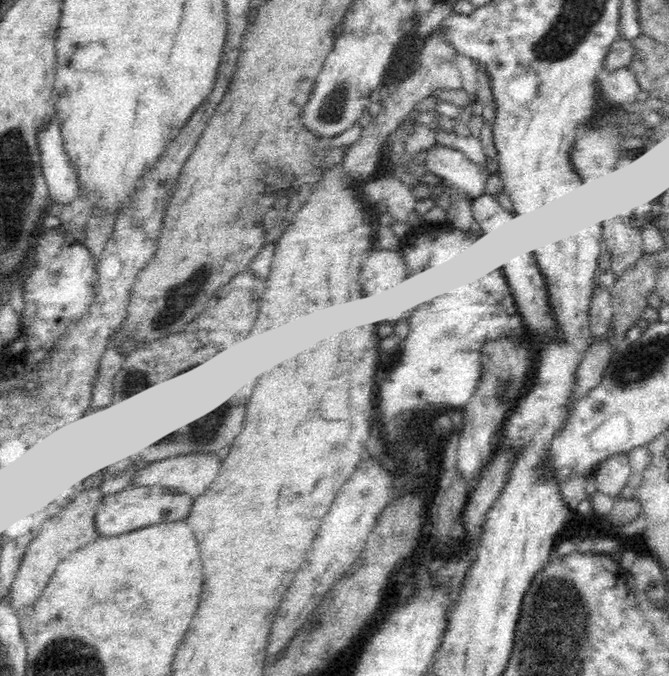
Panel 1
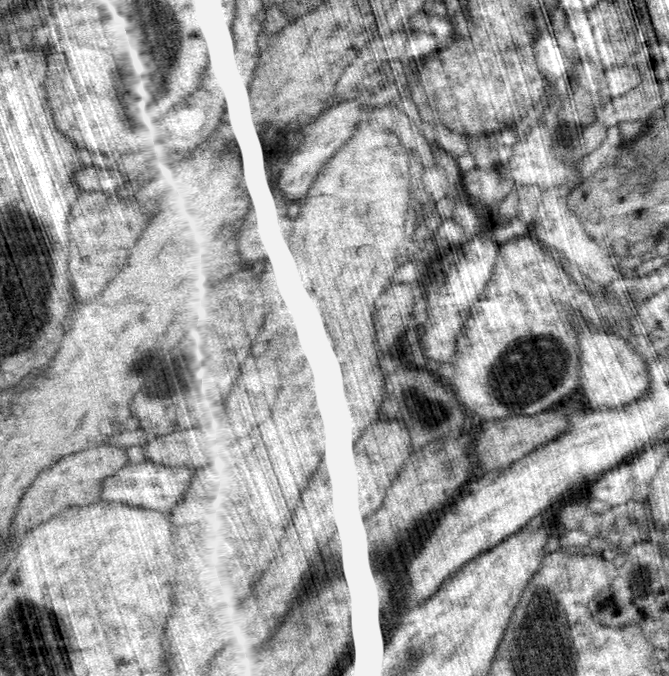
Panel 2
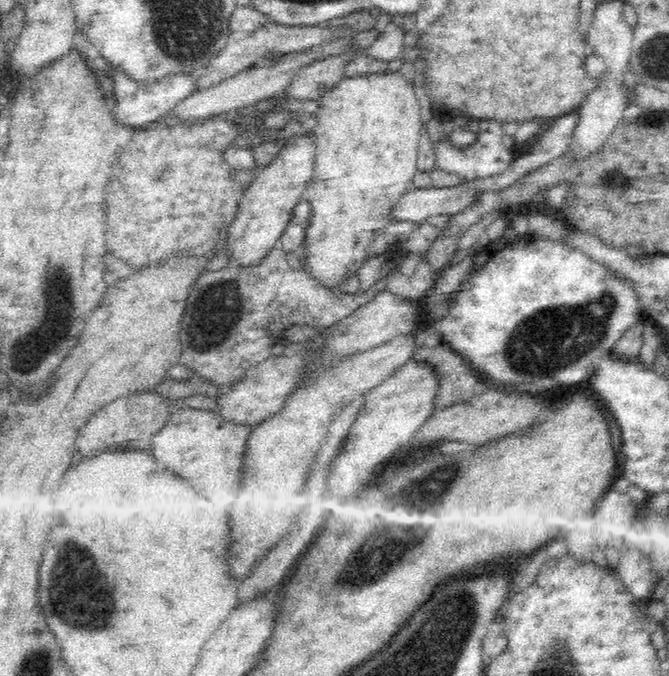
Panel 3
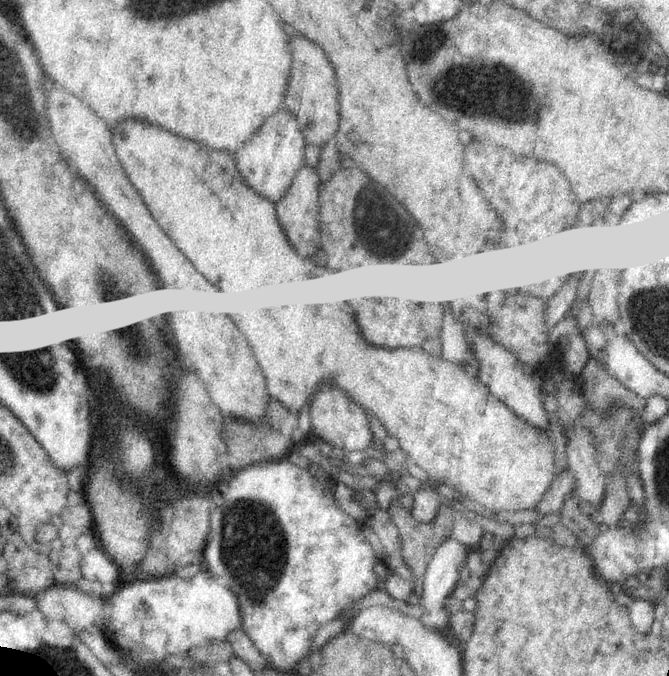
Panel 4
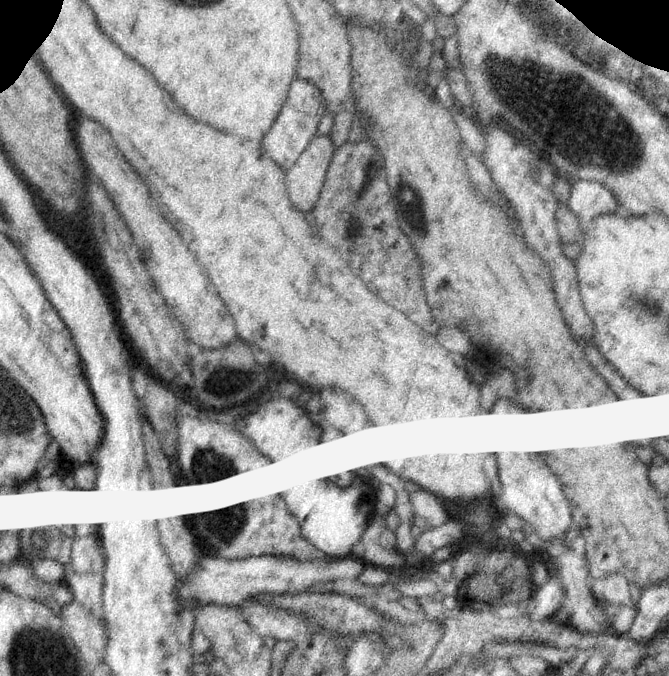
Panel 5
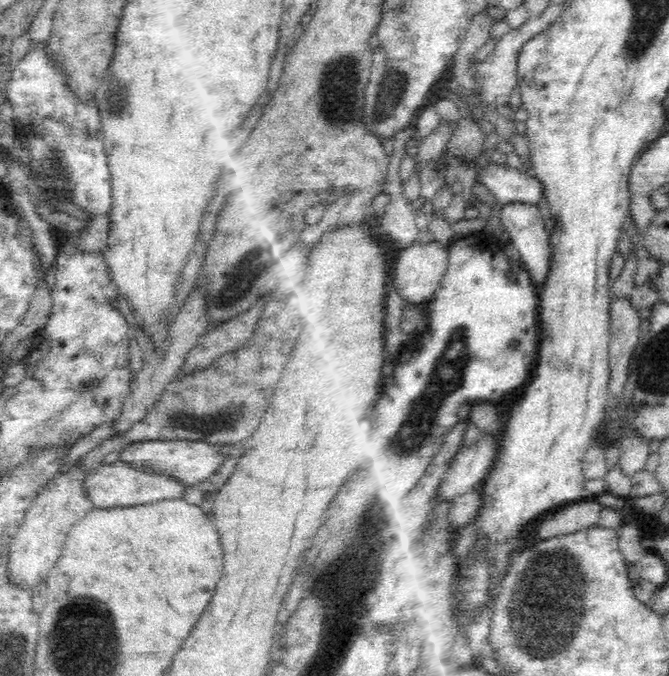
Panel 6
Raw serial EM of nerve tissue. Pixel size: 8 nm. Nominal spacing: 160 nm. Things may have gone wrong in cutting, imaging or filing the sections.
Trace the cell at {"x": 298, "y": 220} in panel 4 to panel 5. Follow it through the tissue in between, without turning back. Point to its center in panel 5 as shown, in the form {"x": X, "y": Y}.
{"x": 303, "y": 183}

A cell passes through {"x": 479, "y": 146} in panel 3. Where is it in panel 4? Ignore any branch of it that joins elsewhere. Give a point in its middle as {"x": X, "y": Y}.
{"x": 440, "y": 581}

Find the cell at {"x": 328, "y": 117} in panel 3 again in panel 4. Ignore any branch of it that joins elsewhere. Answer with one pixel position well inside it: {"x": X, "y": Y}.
{"x": 449, "y": 423}

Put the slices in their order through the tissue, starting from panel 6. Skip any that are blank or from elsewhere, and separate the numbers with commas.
6, 1, 5, 2, 4, 3

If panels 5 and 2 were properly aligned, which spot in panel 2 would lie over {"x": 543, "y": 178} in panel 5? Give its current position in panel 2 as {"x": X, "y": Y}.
{"x": 76, "y": 241}

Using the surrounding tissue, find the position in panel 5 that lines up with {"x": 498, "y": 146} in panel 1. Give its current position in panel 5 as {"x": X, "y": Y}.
{"x": 400, "y": 604}

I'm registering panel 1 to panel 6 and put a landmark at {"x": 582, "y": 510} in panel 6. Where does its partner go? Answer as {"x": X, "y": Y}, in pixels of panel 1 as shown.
{"x": 572, "y": 524}

